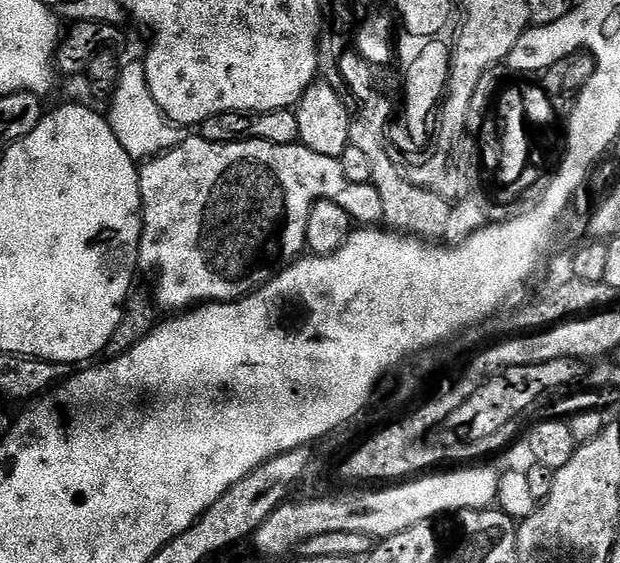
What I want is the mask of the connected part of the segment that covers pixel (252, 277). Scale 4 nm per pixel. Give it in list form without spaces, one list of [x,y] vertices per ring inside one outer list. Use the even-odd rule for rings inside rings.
[[[186,137],[171,151],[165,151],[162,155],[155,155],[154,158],[145,160],[138,173],[138,184],[142,198],[142,236],[138,250],[138,266],[143,272],[145,270],[154,271],[158,267],[158,288],[152,291],[152,299],[161,310],[163,307],[166,313],[182,313],[203,303],[231,303],[234,299],[243,299],[245,295],[255,290],[256,285],[269,279],[287,263],[294,262],[296,257],[301,256],[307,250],[304,232],[308,225],[312,205],[319,199],[327,199],[340,205],[340,209],[348,212],[355,224],[378,225],[383,222],[384,201],[380,201],[380,193],[375,189],[373,182],[348,181],[348,177],[344,177],[344,169],[339,160],[324,157],[324,153],[312,153],[312,149],[298,143],[276,145],[255,139],[249,139],[243,143],[213,143],[201,137],[195,137],[195,139]]]

